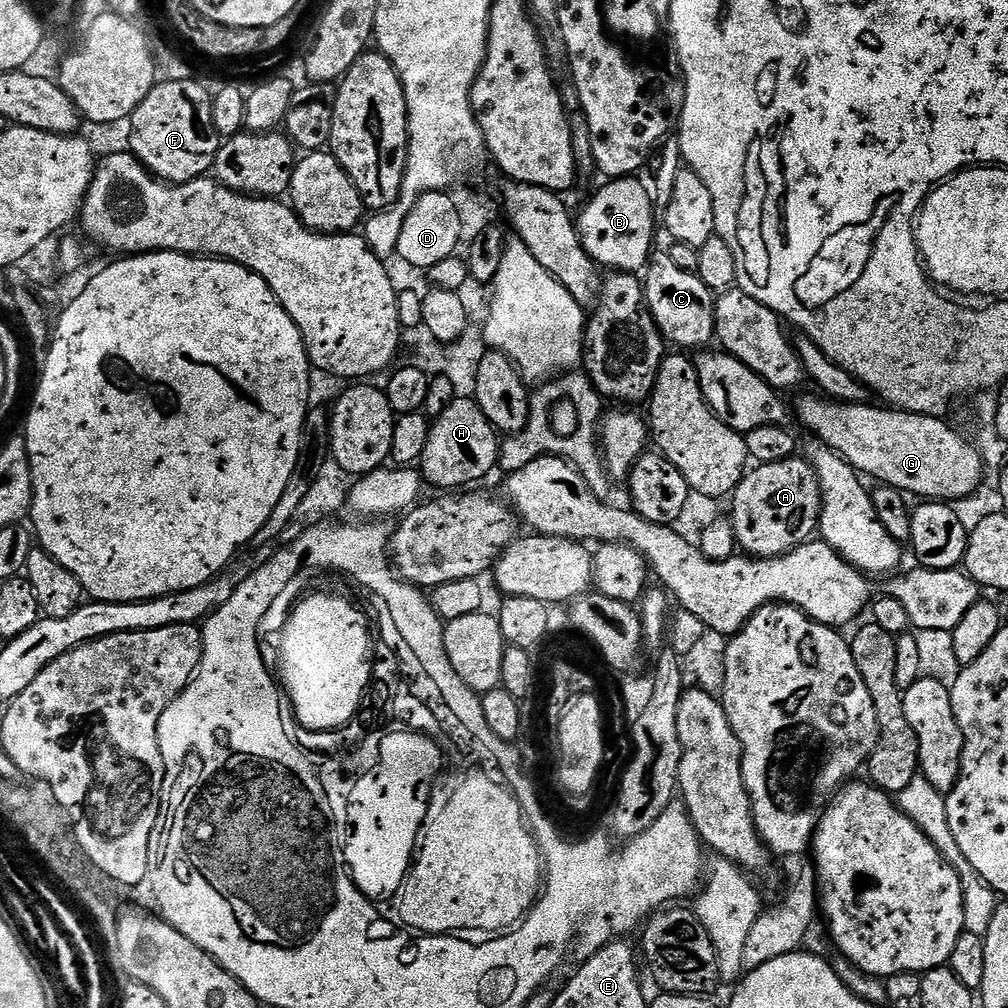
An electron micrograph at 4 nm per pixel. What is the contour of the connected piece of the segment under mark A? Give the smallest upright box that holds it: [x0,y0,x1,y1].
[730,458,820,558]

